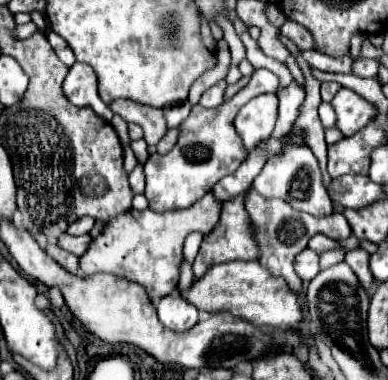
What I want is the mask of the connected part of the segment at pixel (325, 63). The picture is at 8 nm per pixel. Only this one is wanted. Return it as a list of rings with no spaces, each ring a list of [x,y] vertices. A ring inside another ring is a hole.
[[[305,50],[303,58],[307,60],[307,64],[311,68],[317,68],[317,70],[323,70],[323,72],[343,72],[343,74],[349,74],[351,72],[351,64],[353,64],[351,58],[333,58],[333,56],[315,52],[315,50]]]

